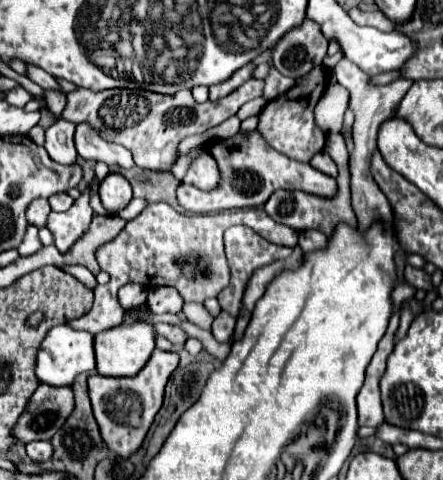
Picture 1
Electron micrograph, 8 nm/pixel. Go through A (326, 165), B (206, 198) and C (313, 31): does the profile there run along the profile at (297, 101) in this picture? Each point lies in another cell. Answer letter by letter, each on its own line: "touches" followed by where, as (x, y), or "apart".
A: touches (315, 153)
B: touches (276, 149)
C: touches (310, 70)

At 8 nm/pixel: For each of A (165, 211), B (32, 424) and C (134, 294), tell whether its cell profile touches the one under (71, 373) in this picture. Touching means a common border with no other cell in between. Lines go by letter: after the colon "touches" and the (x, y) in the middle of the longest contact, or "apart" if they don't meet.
A: touches (80, 330)
B: touches (56, 385)
C: apart

